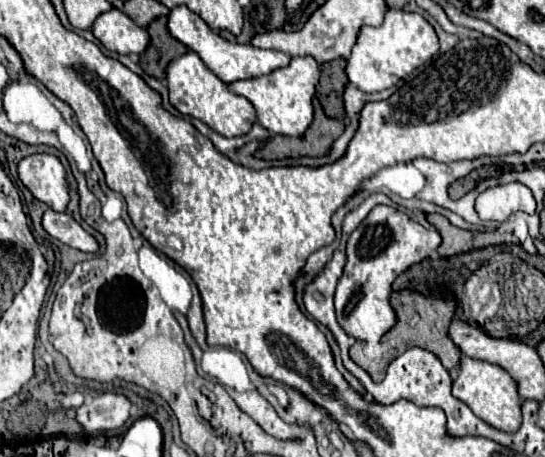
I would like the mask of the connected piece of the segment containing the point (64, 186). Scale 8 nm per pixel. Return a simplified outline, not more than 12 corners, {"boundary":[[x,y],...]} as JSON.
{"boundary":[[35,153],[19,179],[53,211],[67,211],[69,181],[59,157]]}

